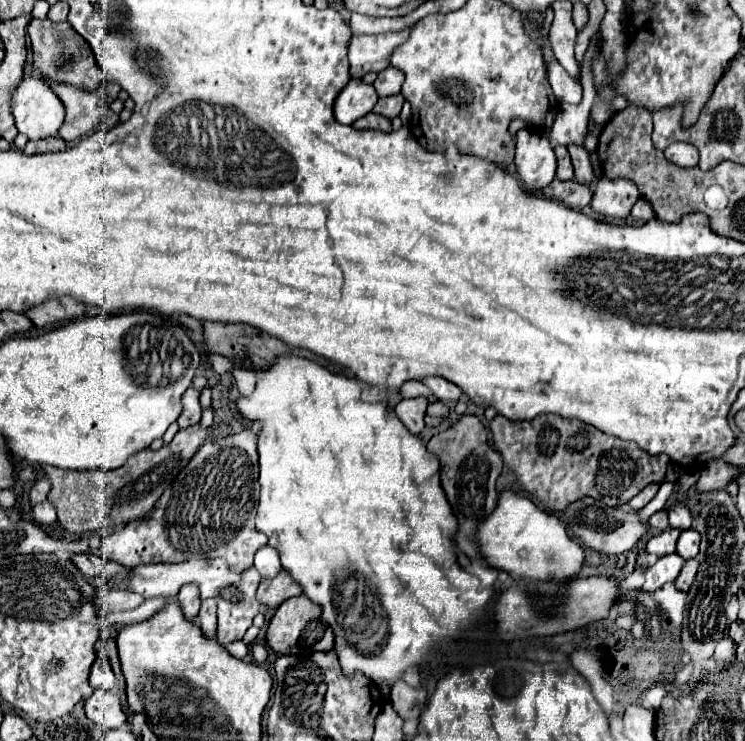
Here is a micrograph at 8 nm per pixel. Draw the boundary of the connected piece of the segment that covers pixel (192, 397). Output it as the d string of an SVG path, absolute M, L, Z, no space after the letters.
M189 387L183 395L183 413L179 415L177 423L181 429L185 427L191 427L191 425L197 425L201 421L201 405L199 405L199 391Z

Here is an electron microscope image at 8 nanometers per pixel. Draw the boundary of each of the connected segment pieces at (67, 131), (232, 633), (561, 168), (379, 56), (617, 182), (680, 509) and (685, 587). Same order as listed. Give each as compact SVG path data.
M49 81L49 85L59 95L59 99L65 103L65 109L67 109L65 125L59 131L59 135L65 141L71 143L71 141L85 137L87 133L95 129L101 129L101 127L111 129L119 123L119 115L115 115L109 109L111 93L105 85L95 93L81 91L73 85L67 87L65 83Z
M199 559L199 561L185 561L185 563L137 565L129 573L129 591L135 591L135 593L143 595L145 599L159 597L159 595L175 597L177 591L187 583L193 583L199 587L201 599L213 597L217 601L217 619L219 619L217 639L223 645L229 641L241 639L245 635L245 631L251 627L253 617L257 613L265 613L265 607L261 607L261 603L257 603L257 599L255 599L255 591L261 583L261 577L253 567L249 571L243 571L241 575L237 575L237 573L229 571L229 567L225 567L223 559Z
M557 145L555 155L557 155L557 179L561 179L561 181L573 179L573 165L571 165L571 157L569 157L567 147Z
M407 27L399 33L381 33L381 35L353 35L349 41L349 63L351 75L363 77L369 71L383 71L391 65L391 53L409 39L413 27Z
M601 177L597 181L591 207L593 211L605 215L605 217L615 217L615 219L625 219L631 213L631 207L639 199L637 185L629 179L607 179Z
M675 505L669 509L669 525L675 529L689 529L691 527L691 513L685 505Z
M689 559L689 561L683 565L683 569L681 569L681 573L679 573L677 581L675 581L677 589L681 589L681 591L689 591L691 583L693 583L693 579L695 579L695 575L697 575L697 569L699 569L697 559Z

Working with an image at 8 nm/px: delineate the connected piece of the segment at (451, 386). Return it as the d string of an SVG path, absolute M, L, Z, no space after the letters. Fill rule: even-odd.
M425 377L425 379L421 379L431 391L433 391L433 395L439 399L439 401L443 401L443 403L457 403L459 401L459 397L463 395L463 391L455 385L455 383L451 383L451 381L447 381L447 379L443 379L443 377Z

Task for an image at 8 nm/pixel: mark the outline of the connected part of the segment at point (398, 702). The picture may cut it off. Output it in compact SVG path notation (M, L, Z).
M403 679L391 689L391 705L401 715L401 719L417 719L427 703L425 689L413 689Z

